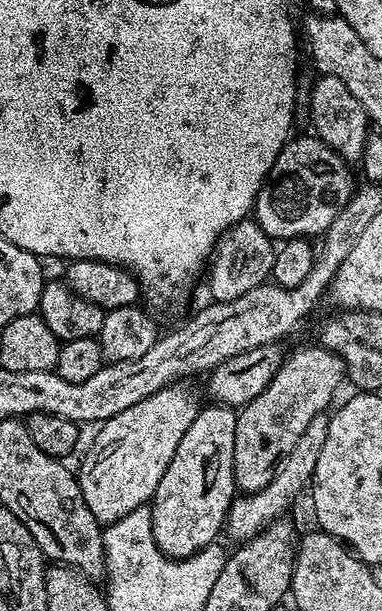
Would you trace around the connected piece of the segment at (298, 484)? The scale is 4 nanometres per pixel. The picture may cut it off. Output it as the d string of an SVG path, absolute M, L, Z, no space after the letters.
M321 414L310 418L310 426L306 426L306 434L298 438L298 446L290 450L290 454L280 461L274 478L262 490L251 494L240 494L228 507L228 518L226 521L226 536L235 542L243 542L254 538L266 526L273 524L275 520L281 519L284 512L300 496L300 491L307 489L312 483L314 466L318 466L318 453L322 451L322 445L326 442L326 430L328 429L328 416Z

